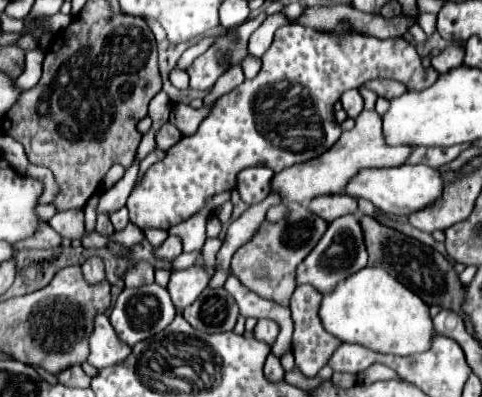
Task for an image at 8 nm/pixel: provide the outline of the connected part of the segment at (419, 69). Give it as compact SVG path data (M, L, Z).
M287 24L275 32L271 48L263 54L263 68L253 80L245 80L233 92L221 96L215 102L209 118L205 118L199 130L191 136L181 138L173 148L167 150L165 158L155 162L143 178L137 182L135 190L127 200L129 220L141 230L163 228L169 230L191 218L205 206L205 198L217 192L235 190L237 174L249 166L269 166L273 172L289 168L299 162L307 162L317 154L329 150L341 136L341 126L335 122L333 106L345 90L359 89L365 82L375 78L393 78L407 82L409 90L423 90L437 80L433 68L423 68L415 46L403 38L379 40L373 36L351 38L347 46L335 46L327 34L319 34L315 28Z

